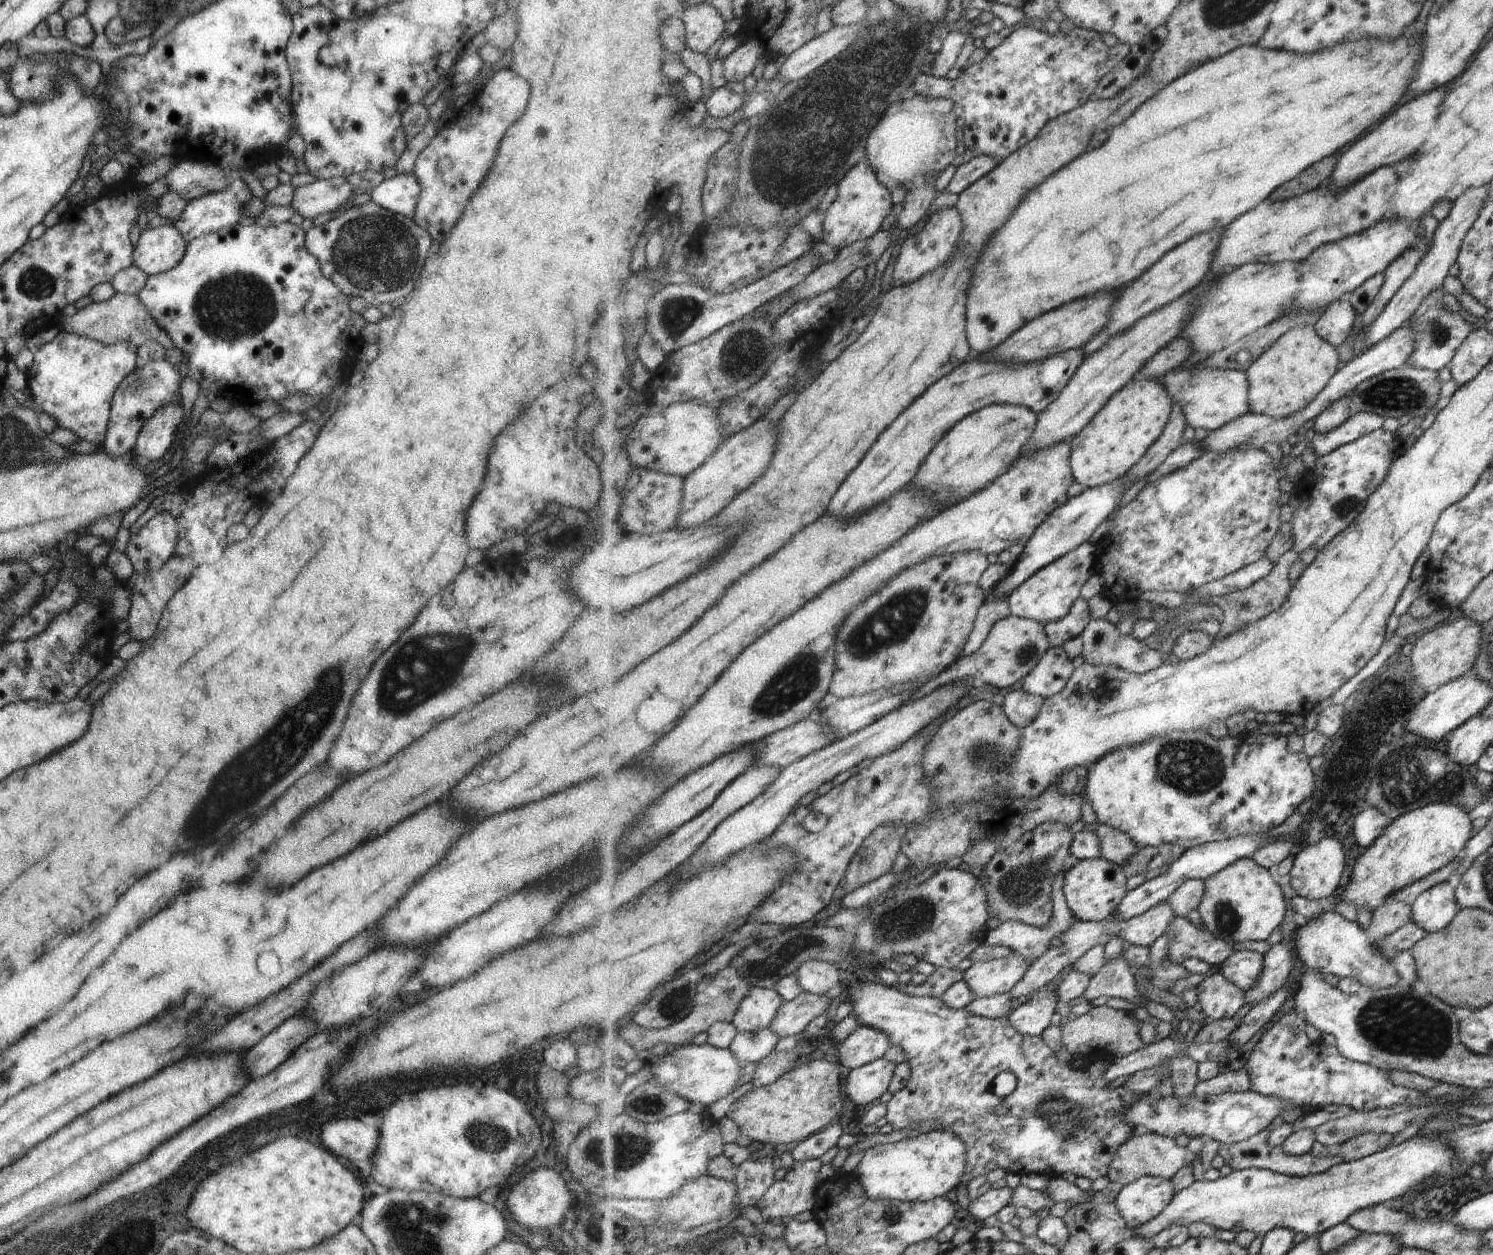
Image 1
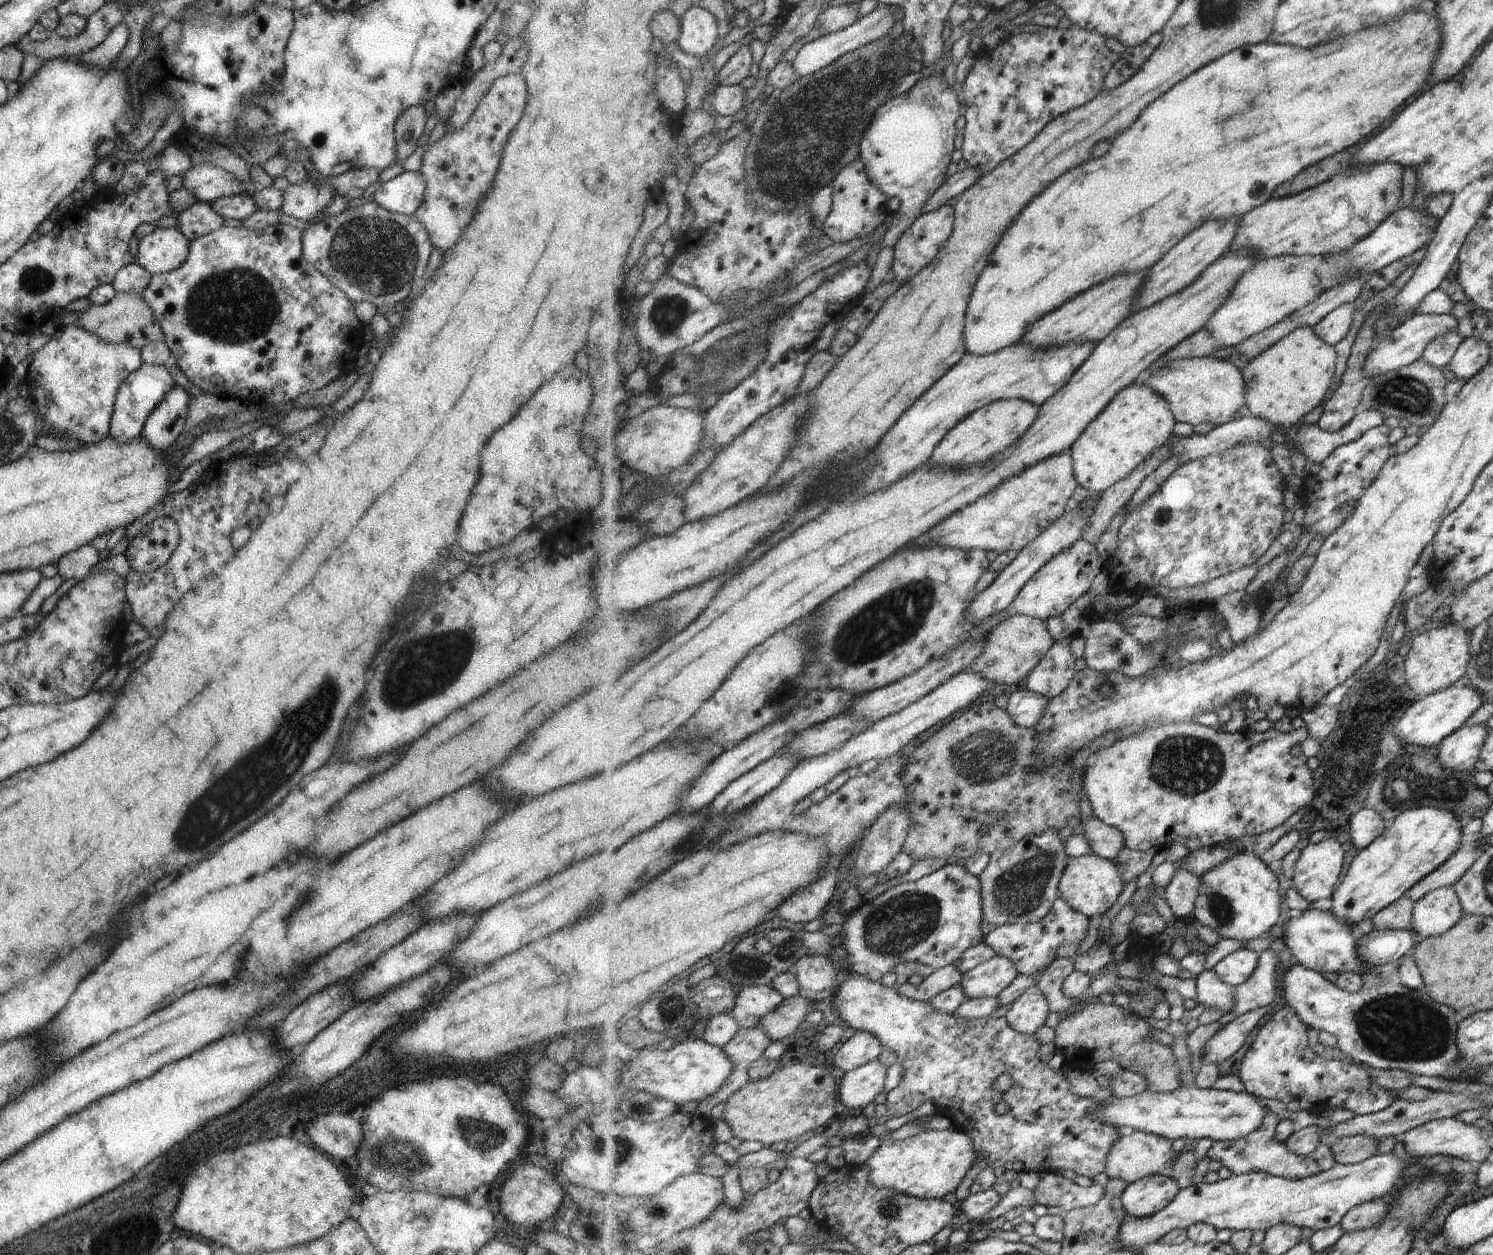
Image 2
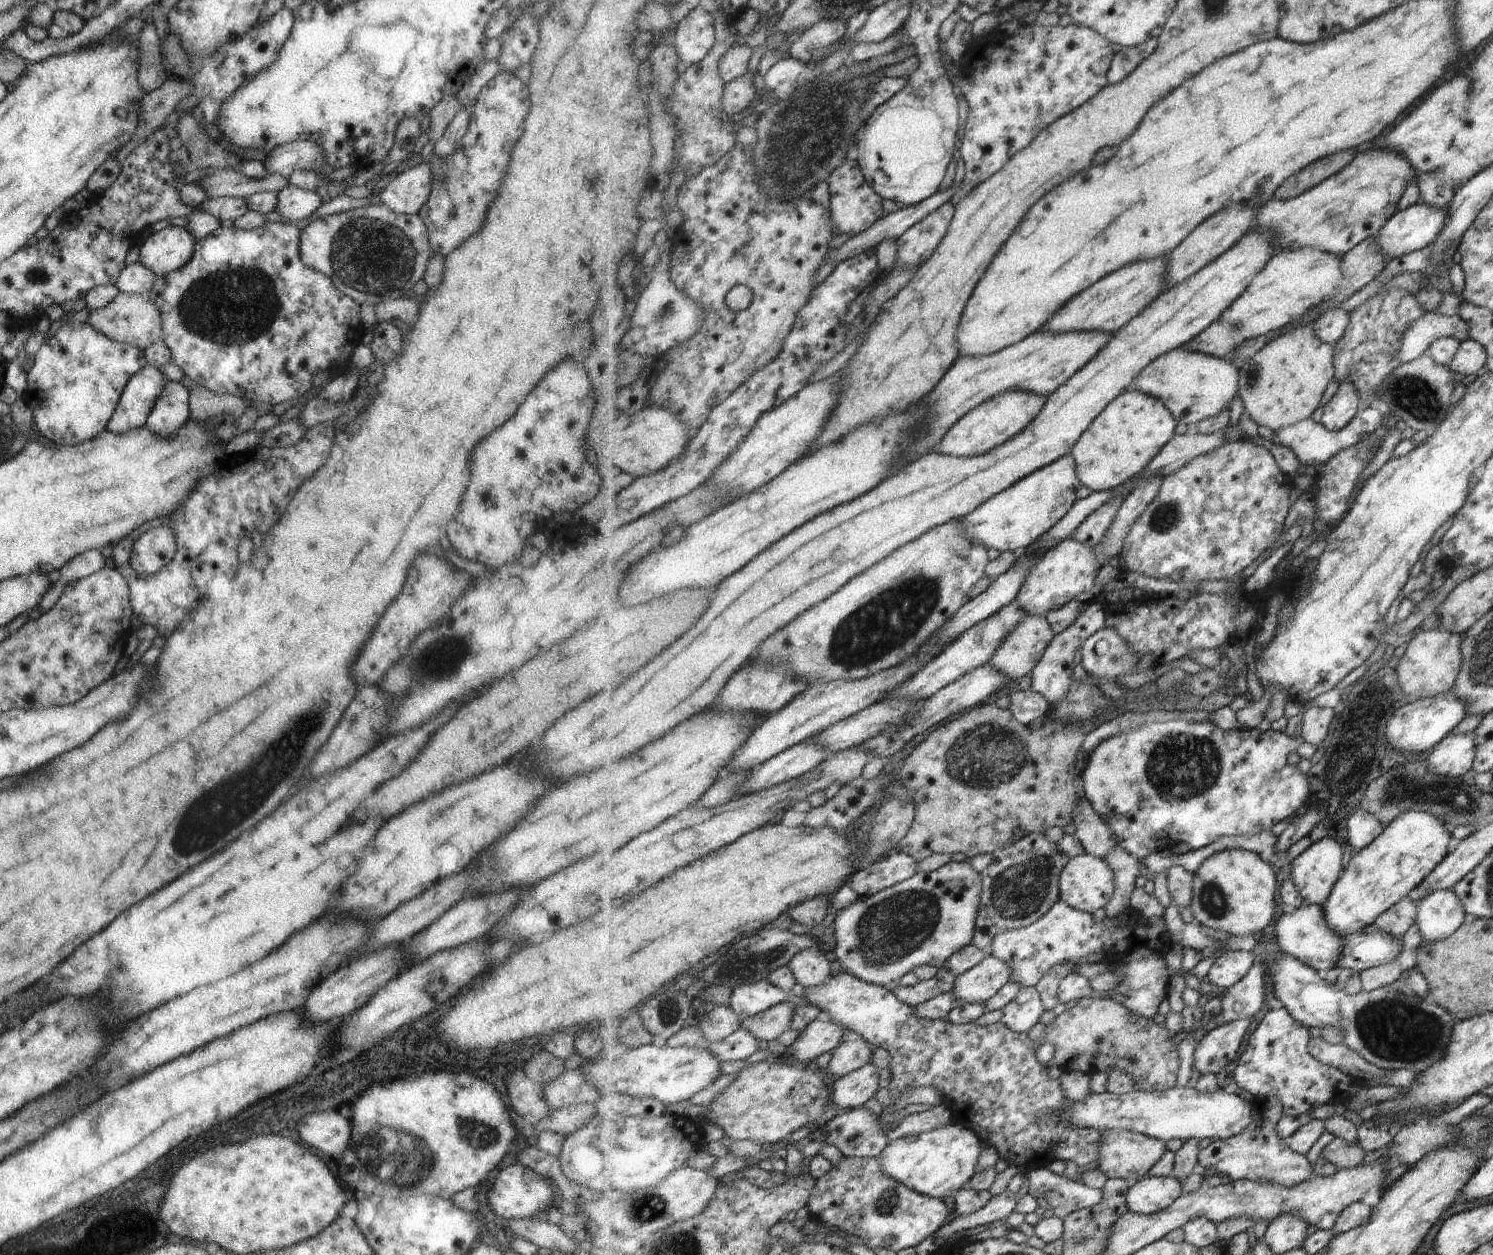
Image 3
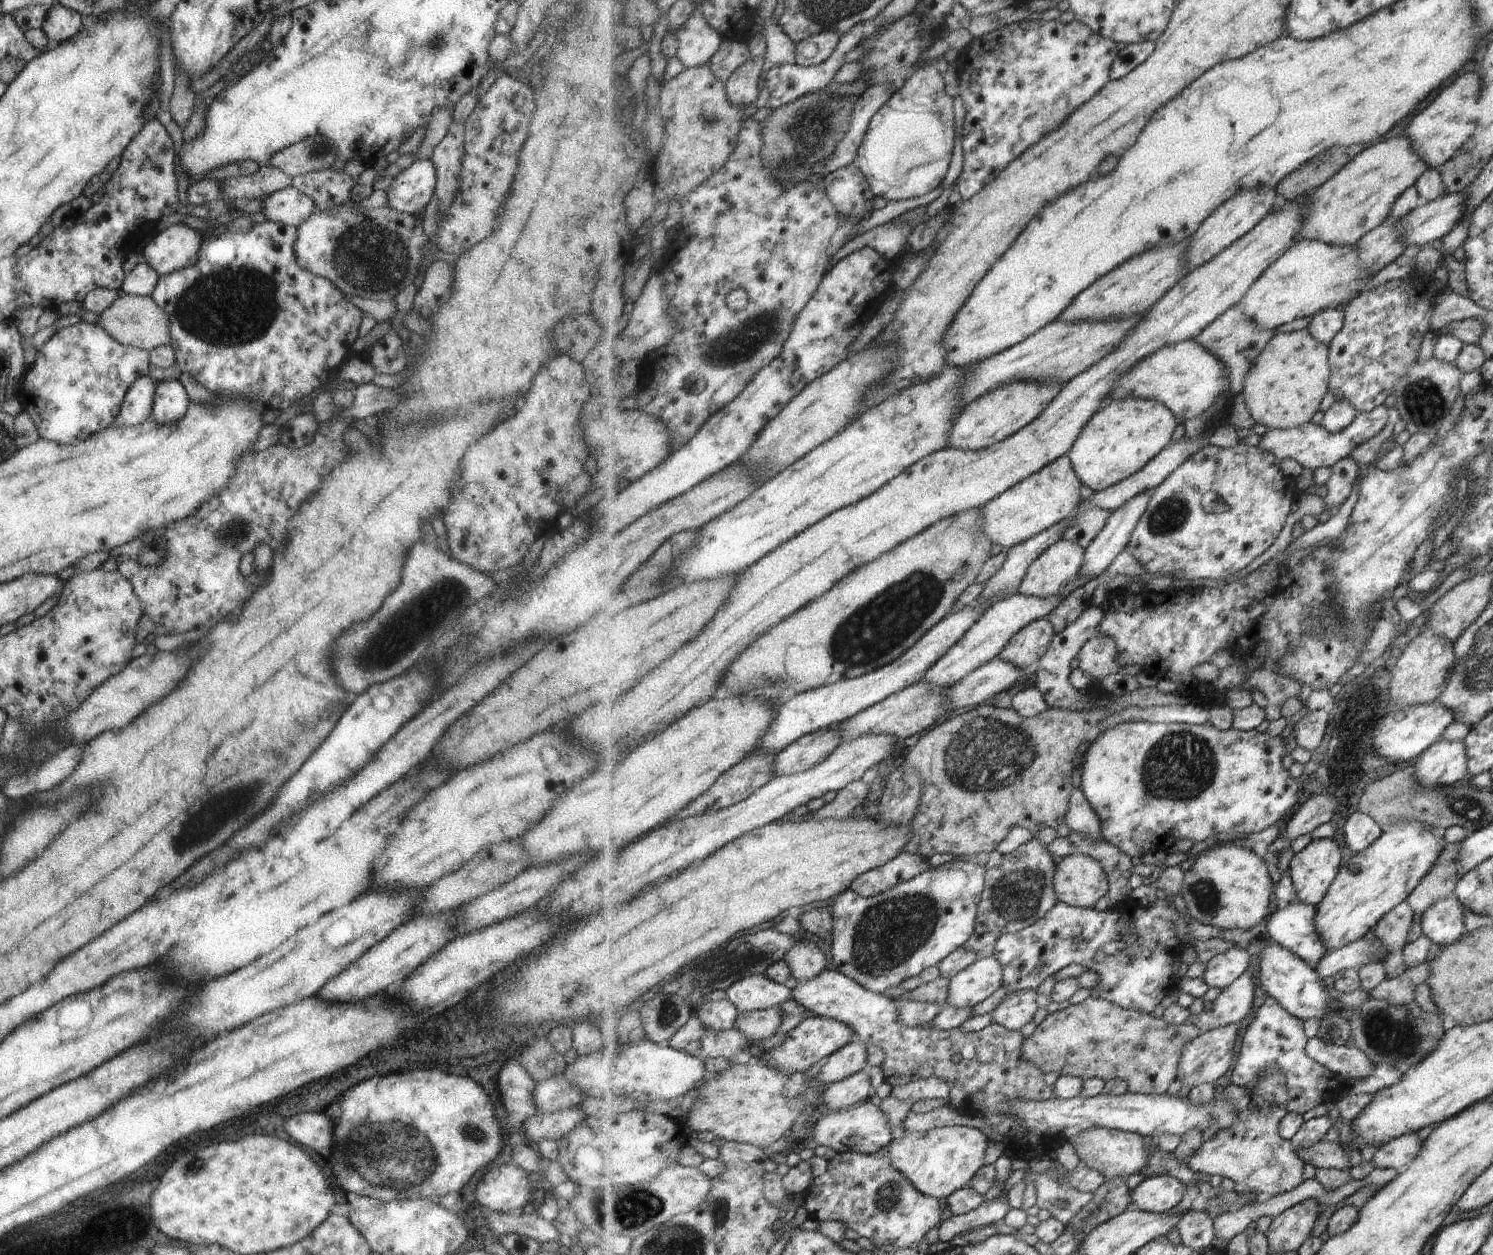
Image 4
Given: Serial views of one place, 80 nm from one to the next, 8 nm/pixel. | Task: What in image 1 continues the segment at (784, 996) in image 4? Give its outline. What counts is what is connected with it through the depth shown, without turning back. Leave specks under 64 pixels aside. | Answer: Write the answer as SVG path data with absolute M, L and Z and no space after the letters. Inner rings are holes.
M752 987L740 1002L733 1023L739 1032L767 1028L774 1020L784 998L774 988Z

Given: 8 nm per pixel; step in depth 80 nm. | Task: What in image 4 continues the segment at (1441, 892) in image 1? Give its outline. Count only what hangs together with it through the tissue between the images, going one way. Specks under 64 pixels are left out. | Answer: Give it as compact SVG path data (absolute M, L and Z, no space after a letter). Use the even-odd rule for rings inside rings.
M1453 896L1445 897L1427 907L1420 918L1420 929L1423 936L1431 943L1443 947L1457 941L1466 931L1463 909Z

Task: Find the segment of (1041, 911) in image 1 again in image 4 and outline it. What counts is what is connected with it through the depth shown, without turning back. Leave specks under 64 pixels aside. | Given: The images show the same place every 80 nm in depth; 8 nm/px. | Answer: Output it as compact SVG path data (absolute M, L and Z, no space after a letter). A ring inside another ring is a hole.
M1035 837L1010 853L1000 854L997 851L990 853L990 861L985 865L987 889L983 892L983 902L980 902L979 906L979 922L971 942L962 947L974 952L976 960L993 957L995 954L991 954L991 950L994 951L998 944L995 938L1005 933L1023 930L1053 910L1059 903L1054 887L1059 861L1050 853L1048 845L1039 842ZM993 926L995 932L999 930L999 936L995 938L993 938Z

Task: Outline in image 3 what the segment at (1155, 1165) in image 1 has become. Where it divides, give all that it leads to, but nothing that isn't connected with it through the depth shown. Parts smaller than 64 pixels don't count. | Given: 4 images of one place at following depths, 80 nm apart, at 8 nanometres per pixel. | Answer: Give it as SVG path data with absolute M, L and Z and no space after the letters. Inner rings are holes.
M1125 1130L1104 1132L1099 1144L1099 1169L1107 1175L1108 1179L1123 1178L1132 1182L1132 1184L1137 1182L1137 1178L1143 1178L1167 1152L1164 1140Z

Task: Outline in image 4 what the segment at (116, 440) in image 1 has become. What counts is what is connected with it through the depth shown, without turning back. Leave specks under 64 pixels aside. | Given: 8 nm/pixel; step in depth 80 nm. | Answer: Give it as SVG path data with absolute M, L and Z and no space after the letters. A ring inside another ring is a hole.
M147 375L138 376L124 394L119 412L112 424L133 426L143 422L152 412L152 396L156 381Z

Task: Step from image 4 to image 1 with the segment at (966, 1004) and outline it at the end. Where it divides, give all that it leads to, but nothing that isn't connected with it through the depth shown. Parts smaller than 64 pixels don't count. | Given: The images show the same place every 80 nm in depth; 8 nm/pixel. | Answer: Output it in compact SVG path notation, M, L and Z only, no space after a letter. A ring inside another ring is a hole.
M1011 954L989 961L977 961L962 972L963 981L977 998L1002 995L1017 986L1030 966L1023 957Z

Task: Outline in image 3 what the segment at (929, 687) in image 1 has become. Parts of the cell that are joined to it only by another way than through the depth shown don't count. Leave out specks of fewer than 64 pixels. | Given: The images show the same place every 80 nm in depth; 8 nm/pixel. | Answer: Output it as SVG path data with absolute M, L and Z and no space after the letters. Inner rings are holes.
M1027 615L1006 636L989 663L1011 680L1031 677L1055 635L1056 632L1045 616Z

